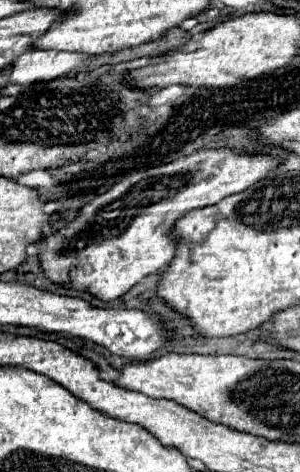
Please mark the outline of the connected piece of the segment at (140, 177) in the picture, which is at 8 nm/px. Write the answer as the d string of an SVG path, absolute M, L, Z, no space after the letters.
M227 148L221 150L201 150L183 158L177 158L175 162L155 166L149 170L141 170L137 174L125 176L119 180L113 188L109 188L105 194L95 196L91 202L87 202L77 218L73 222L65 222L57 228L47 230L43 236L47 240L47 248L43 250L43 238L35 244L39 248L39 262L45 278L49 278L55 284L71 286L79 292L89 292L91 296L111 302L119 296L123 296L129 288L133 288L141 278L159 272L165 268L173 254L175 254L175 240L171 240L169 232L177 218L187 214L189 210L203 208L217 204L225 196L239 194L245 188L249 188L253 182L259 182L267 178L267 174L277 168L281 162L271 156L249 156L249 154L235 154Z

